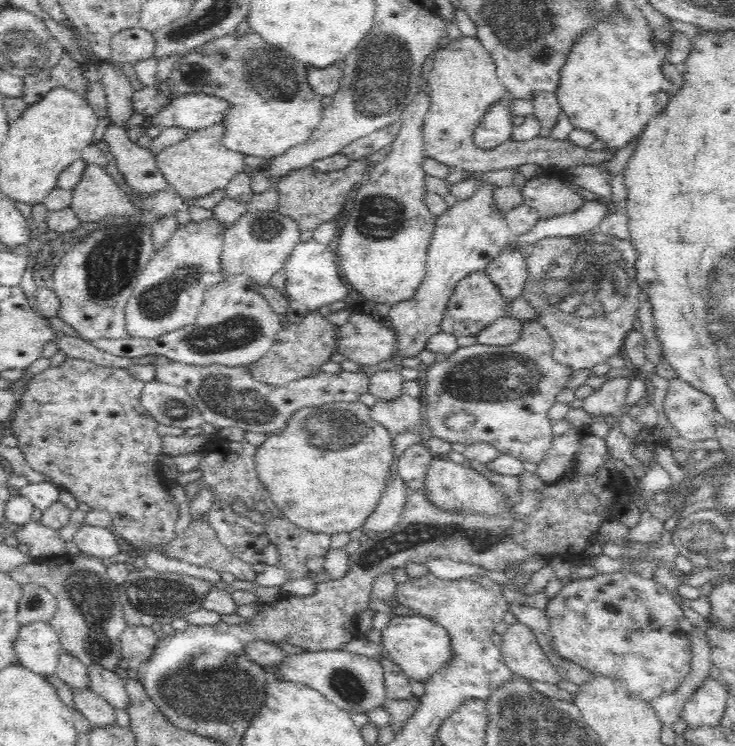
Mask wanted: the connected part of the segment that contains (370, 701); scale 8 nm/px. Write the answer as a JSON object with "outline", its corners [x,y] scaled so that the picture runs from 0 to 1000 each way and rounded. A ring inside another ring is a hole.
{"outline":[[[465,870],[392,878],[378,893],[356,893],[356,897],[366,910],[384,909],[431,925],[446,940],[475,956],[503,954],[520,948],[527,936],[522,894],[517,886]]]}

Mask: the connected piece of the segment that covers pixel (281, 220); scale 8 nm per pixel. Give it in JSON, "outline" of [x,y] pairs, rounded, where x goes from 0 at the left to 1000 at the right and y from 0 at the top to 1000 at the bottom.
{"outline":[[[340,280],[335,286],[332,286],[313,306],[309,307],[306,311],[306,318],[303,320],[303,339],[301,342],[301,361],[303,365],[303,373],[306,374],[310,370],[314,370],[314,373],[318,373],[318,370],[324,370],[324,367],[328,367],[328,370],[333,371],[335,382],[346,385],[352,383],[354,381],[362,381],[362,378],[367,378],[367,373],[378,365],[378,362],[384,362],[389,354],[389,349],[392,349],[392,345],[395,343],[396,338],[399,336],[399,332],[407,326],[408,322],[408,314],[411,312],[411,308],[405,306],[404,298],[395,292],[393,290],[386,290],[385,287],[381,287],[377,282],[373,284],[354,284],[352,282],[344,282]]]}

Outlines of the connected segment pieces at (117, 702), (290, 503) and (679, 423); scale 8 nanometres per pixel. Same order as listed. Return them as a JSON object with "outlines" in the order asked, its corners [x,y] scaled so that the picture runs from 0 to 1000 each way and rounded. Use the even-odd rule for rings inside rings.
{"outlines":[[[[128,890],[125,895],[120,895],[120,905],[122,922],[136,936],[161,952],[171,952],[177,946],[177,934],[170,925],[170,912],[166,912],[156,899]]],[[[463,539],[439,543],[427,551],[422,548],[410,548],[407,552],[403,552],[403,556],[396,562],[390,576],[380,582],[365,583],[363,587],[359,595],[351,599],[351,605],[348,605],[348,626],[355,649],[359,650],[365,664],[373,672],[376,681],[381,684],[384,690],[395,700],[404,702],[407,708],[424,716],[442,714],[454,717],[465,713],[476,714],[480,710],[493,709],[498,700],[498,694],[509,686],[509,681],[512,681],[514,673],[517,673],[520,660],[525,657],[525,650],[528,650],[529,639],[535,630],[536,618],[536,607],[533,607],[535,588],[520,568],[506,564],[505,547],[501,547],[501,544],[490,539]]],[[[927,507],[910,509],[903,554],[925,586],[941,594],[971,588],[976,583],[971,536]]]]}

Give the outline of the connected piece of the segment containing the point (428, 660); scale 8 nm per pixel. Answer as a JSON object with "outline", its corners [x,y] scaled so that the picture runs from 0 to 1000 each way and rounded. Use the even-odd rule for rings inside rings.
{"outline":[[[535,824],[531,836],[518,845],[518,862],[527,877],[555,906],[566,914],[580,916],[601,893],[618,879],[612,851],[604,840],[574,824]]]}

